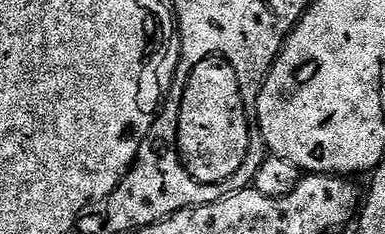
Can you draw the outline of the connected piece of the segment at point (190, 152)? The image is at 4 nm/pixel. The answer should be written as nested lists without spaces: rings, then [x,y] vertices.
[[[212,55],[192,67],[188,82],[184,86],[183,98],[180,101],[179,132],[176,147],[183,167],[192,179],[204,186],[222,183],[232,178],[245,162],[249,150],[249,136],[252,127],[248,123],[246,98],[237,78],[237,73],[223,55]]]

